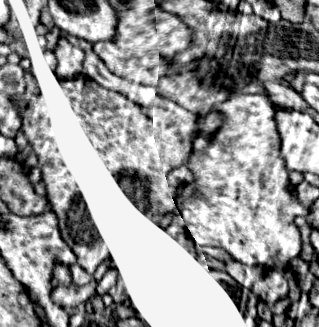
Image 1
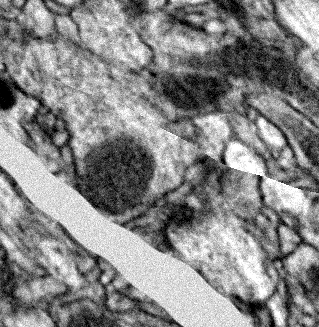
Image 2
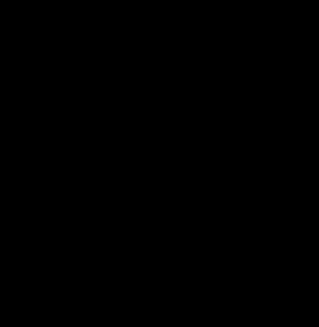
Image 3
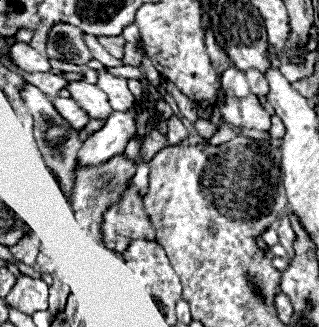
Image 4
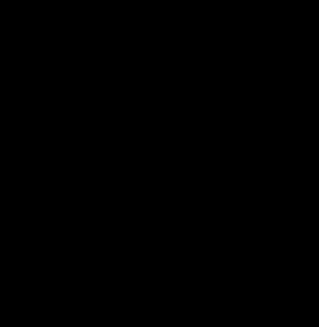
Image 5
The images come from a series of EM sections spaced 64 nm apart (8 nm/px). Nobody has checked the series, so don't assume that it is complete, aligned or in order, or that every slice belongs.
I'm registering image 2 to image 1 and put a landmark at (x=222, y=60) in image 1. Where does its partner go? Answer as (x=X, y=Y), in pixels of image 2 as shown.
(x=179, y=77)

